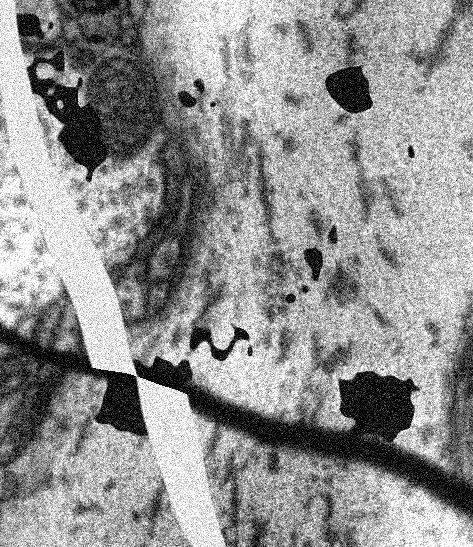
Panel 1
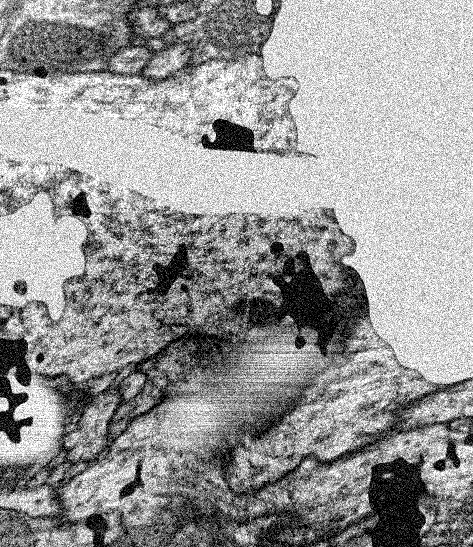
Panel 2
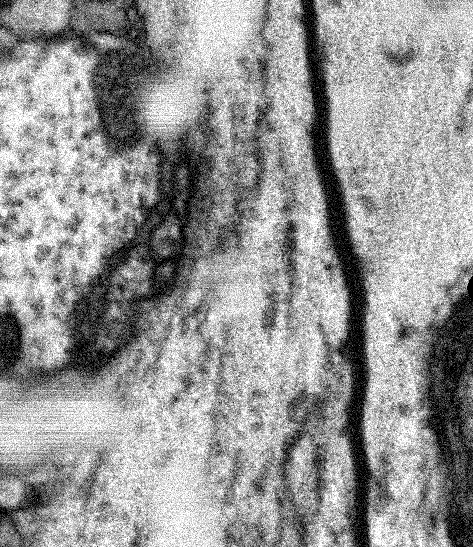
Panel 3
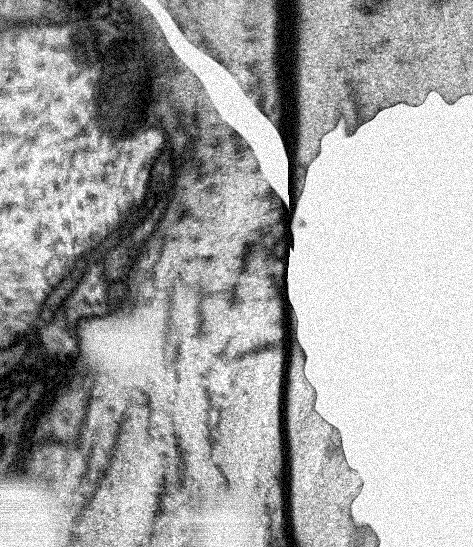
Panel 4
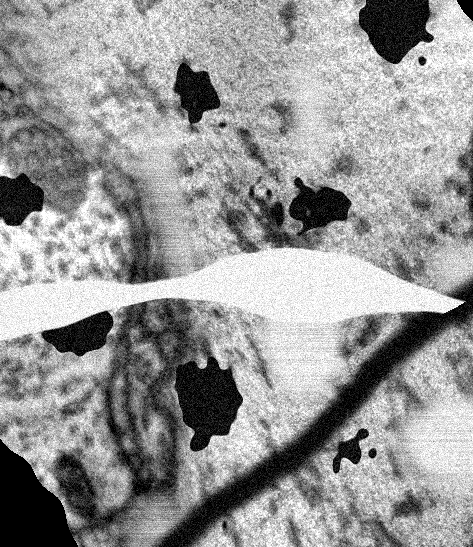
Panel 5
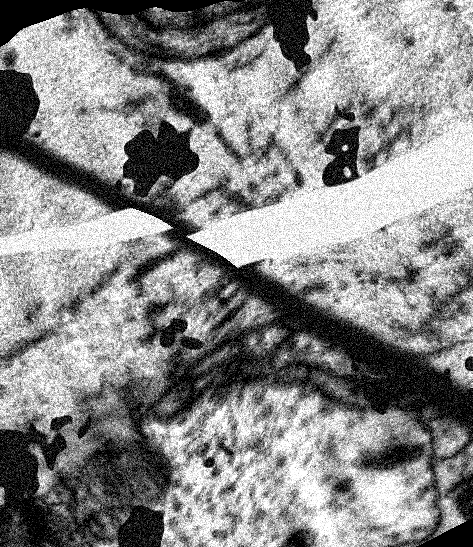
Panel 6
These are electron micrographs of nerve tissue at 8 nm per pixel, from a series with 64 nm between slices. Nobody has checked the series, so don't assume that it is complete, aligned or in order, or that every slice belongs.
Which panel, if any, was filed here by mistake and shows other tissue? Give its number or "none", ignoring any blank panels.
2

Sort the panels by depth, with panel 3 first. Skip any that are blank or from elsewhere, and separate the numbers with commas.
3, 1, 5, 6, 4

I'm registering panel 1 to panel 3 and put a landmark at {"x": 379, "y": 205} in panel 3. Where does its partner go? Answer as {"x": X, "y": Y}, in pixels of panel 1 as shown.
{"x": 408, "y": 214}

